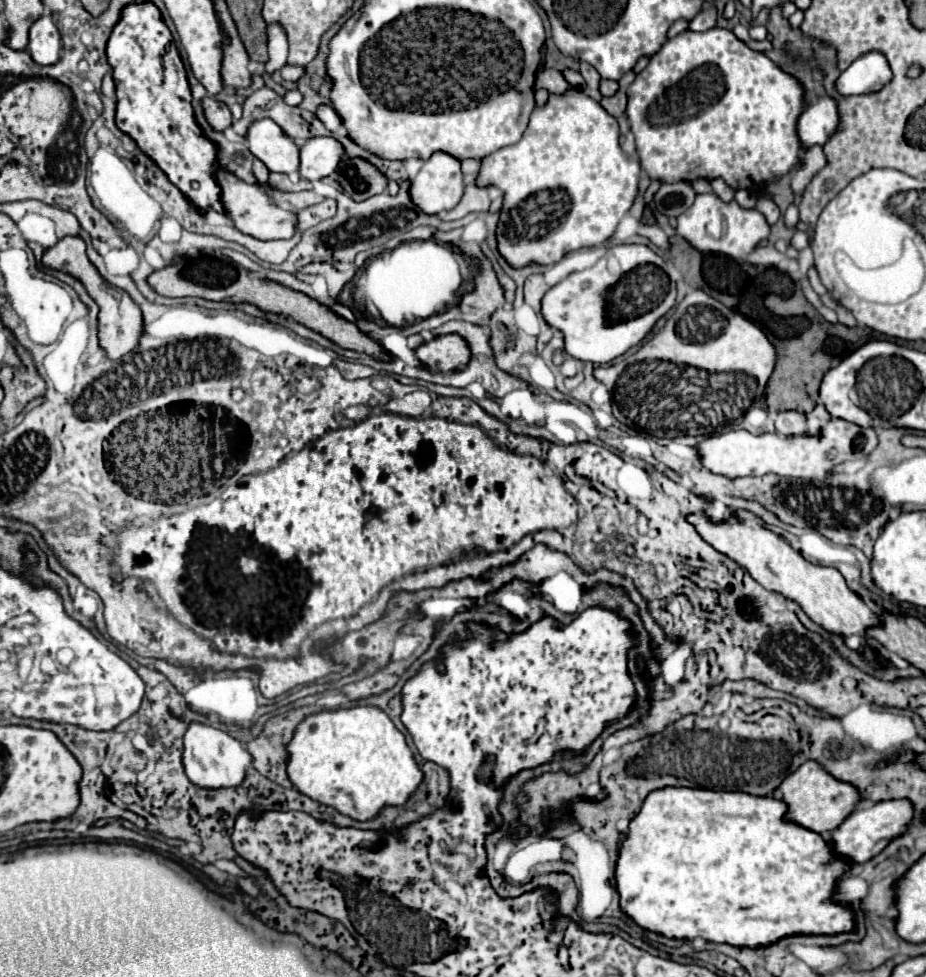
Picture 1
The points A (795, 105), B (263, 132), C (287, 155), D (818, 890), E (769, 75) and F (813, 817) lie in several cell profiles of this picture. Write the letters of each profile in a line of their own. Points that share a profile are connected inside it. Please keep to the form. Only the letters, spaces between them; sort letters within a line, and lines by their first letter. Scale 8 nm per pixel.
A E
B C
D
F

